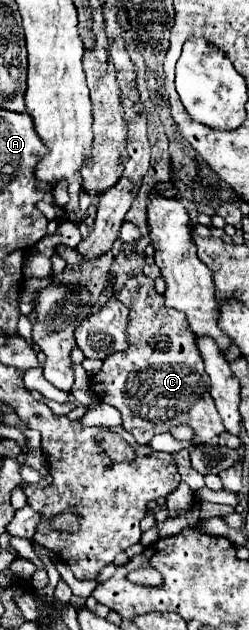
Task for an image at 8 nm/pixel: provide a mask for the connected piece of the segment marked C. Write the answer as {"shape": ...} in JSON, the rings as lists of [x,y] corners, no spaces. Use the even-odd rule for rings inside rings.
{"shape":[[[136,275],[120,289],[118,299],[128,305],[128,349],[110,355],[102,369],[90,377],[90,389],[102,403],[122,413],[124,429],[146,445],[154,435],[166,433],[176,425],[188,425],[194,431],[194,445],[204,445],[224,431],[214,399],[208,391],[208,375],[198,351],[194,333],[180,311],[164,307],[162,295],[156,293],[154,281]]]}

